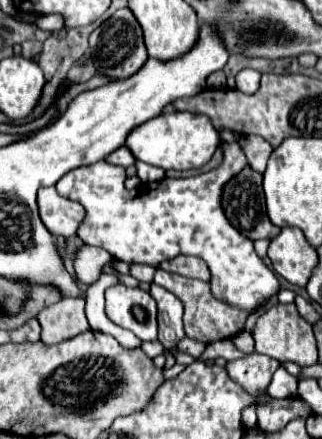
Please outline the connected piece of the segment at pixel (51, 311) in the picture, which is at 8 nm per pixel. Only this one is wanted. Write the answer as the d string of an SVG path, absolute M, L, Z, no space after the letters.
M61 298L57 304L51 304L39 312L41 322L41 340L45 344L59 344L81 332L91 330L85 316L83 298Z

